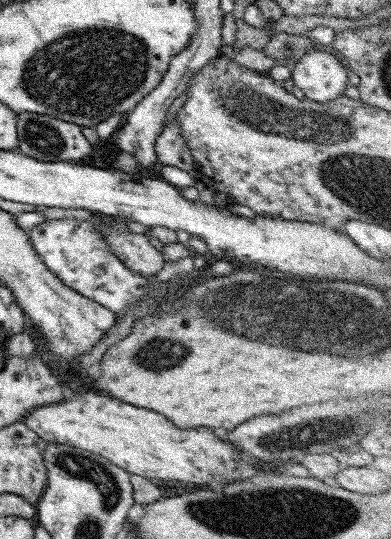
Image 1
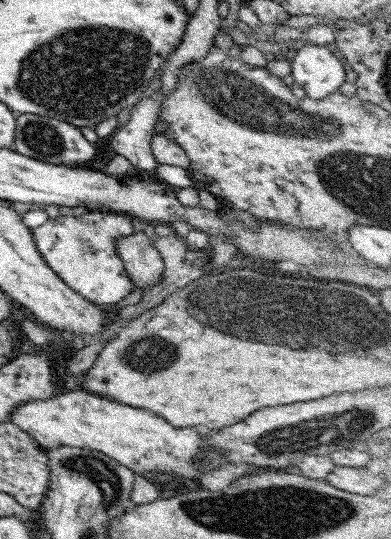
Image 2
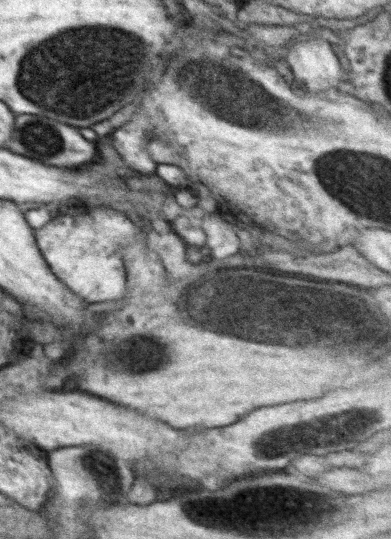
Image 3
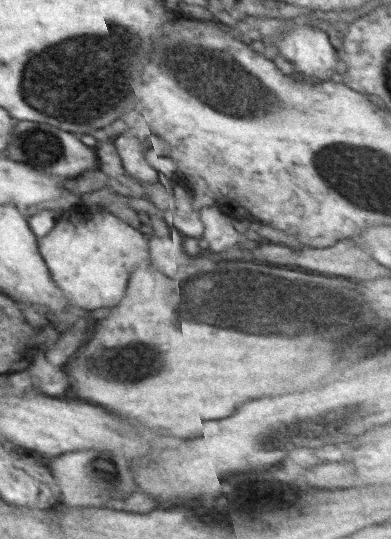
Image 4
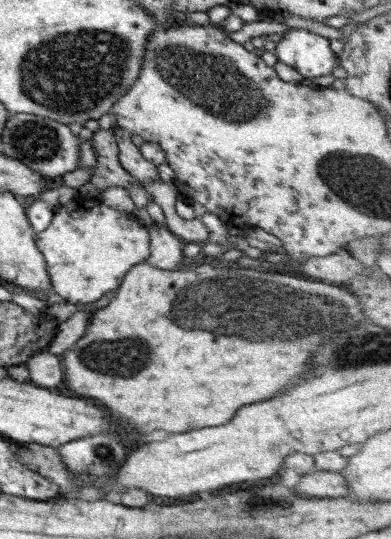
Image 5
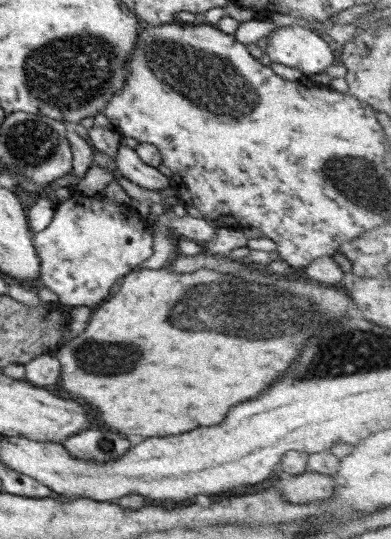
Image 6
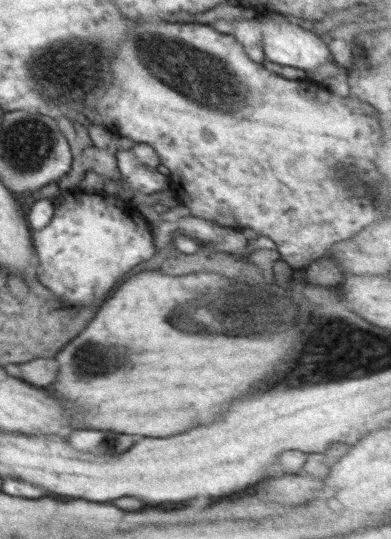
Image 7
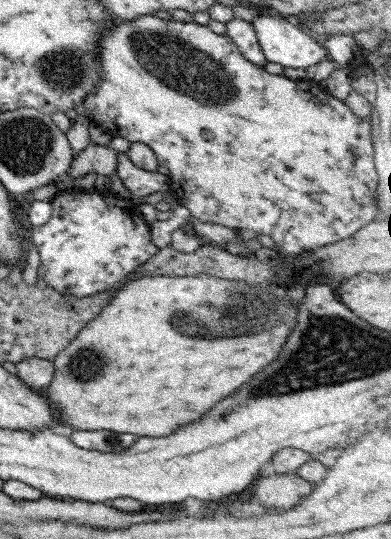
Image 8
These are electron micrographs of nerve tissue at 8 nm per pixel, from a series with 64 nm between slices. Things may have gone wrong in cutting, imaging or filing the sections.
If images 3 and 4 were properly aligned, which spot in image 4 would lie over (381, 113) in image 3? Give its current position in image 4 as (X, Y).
(379, 106)

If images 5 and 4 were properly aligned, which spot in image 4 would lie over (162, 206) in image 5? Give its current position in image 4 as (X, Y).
(164, 213)

